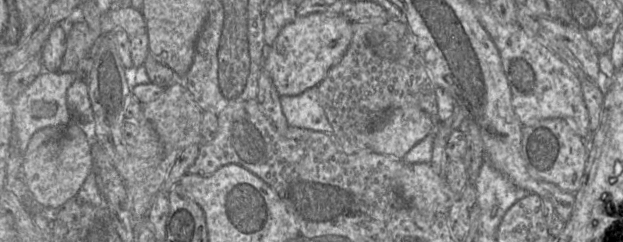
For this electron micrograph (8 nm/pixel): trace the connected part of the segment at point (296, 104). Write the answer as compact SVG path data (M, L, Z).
M317 87L307 89L297 96L281 96L280 103L288 127L333 135L333 128L319 104Z

